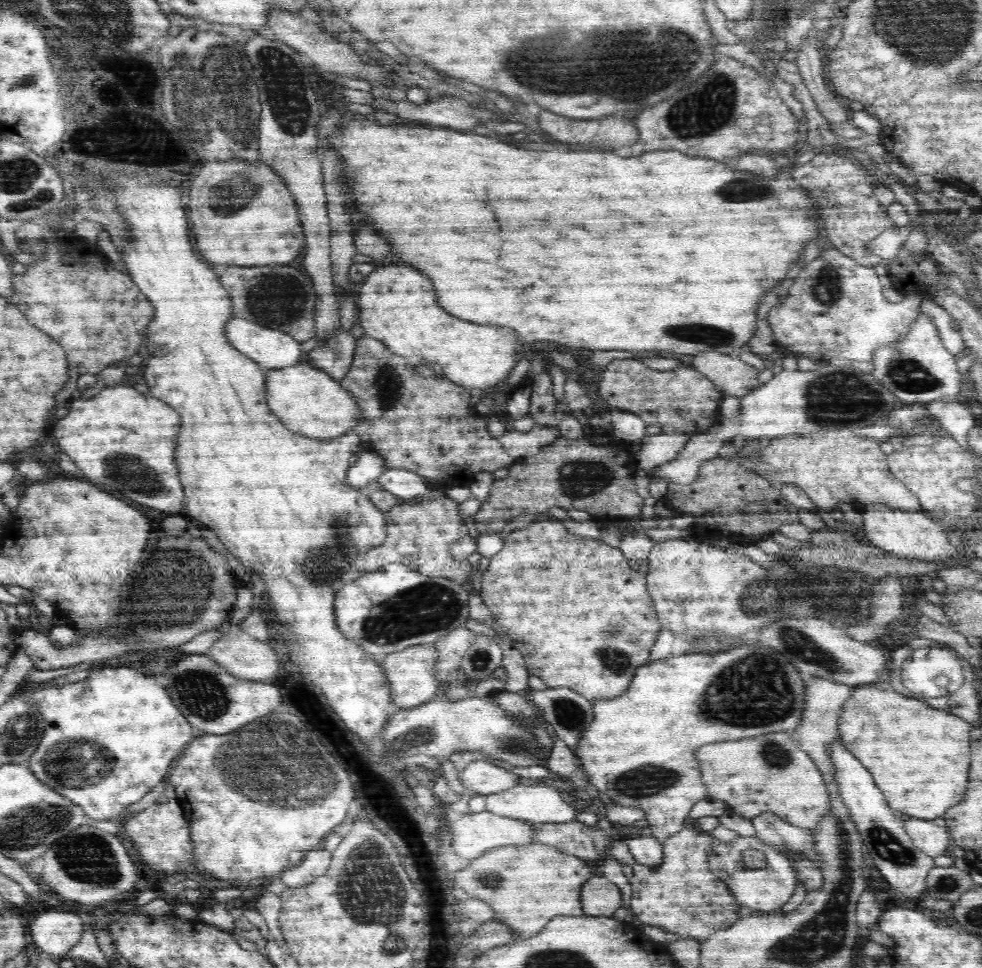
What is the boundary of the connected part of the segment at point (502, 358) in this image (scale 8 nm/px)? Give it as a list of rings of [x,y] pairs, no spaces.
[[[386,266],[386,268],[376,269],[370,272],[355,291],[359,320],[365,334],[369,337],[384,343],[390,352],[408,360],[410,364],[420,364],[422,360],[426,362],[436,362],[442,366],[442,374],[448,380],[454,380],[456,384],[471,389],[488,390],[502,386],[514,366],[519,361],[521,354],[520,340],[518,334],[512,328],[494,328],[494,326],[484,326],[484,324],[470,324],[464,320],[458,320],[454,316],[446,316],[438,304],[434,304],[434,296],[430,296],[430,284],[414,272],[414,268],[402,268],[402,266]]]

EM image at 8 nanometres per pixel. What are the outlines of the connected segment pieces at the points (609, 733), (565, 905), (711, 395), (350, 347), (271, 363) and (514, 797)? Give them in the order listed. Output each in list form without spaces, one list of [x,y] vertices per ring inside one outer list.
[[[744,644],[734,648],[734,652],[726,652],[726,656],[688,654],[661,659],[648,666],[640,665],[624,696],[616,700],[598,698],[594,702],[596,718],[574,752],[582,770],[580,774],[587,775],[607,800],[646,812],[653,829],[651,836],[663,844],[666,837],[684,828],[688,812],[700,800],[708,798],[701,782],[699,764],[694,762],[690,752],[702,744],[714,744],[714,740],[758,737],[762,735],[760,732],[792,733],[800,724],[804,682],[782,653],[764,644]]]
[[[538,842],[492,848],[471,862],[466,870],[454,872],[454,882],[492,906],[495,920],[516,934],[517,941],[534,936],[551,917],[582,916],[582,884],[596,871],[584,859]]]
[[[616,360],[595,378],[598,398],[616,410],[633,412],[647,425],[658,424],[664,434],[696,436],[714,428],[718,421],[718,408],[724,394],[709,378],[706,378],[691,363],[678,365],[668,371],[655,371],[642,360]]]
[[[340,327],[327,341],[316,345],[310,352],[312,366],[339,380],[346,376],[355,353],[356,339]]]
[[[232,316],[232,318],[228,318],[227,324],[223,326],[223,334],[236,350],[254,360],[258,367],[265,371],[300,364],[300,360],[302,360],[300,342],[292,336],[273,328],[264,328],[242,317]]]
[[[548,783],[546,786],[512,785],[508,789],[485,796],[487,811],[492,814],[526,821],[527,823],[569,823],[576,818],[576,810],[562,798],[560,786]]]

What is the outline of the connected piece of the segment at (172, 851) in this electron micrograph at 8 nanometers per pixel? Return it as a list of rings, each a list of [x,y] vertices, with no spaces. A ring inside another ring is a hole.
[[[168,799],[165,804],[156,802],[146,810],[134,813],[123,825],[126,838],[138,850],[140,860],[151,870],[166,876],[198,870],[191,850],[190,819],[186,818],[176,799]]]

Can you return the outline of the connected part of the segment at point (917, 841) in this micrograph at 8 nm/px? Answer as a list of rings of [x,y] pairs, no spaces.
[[[910,818],[903,822],[903,827],[912,839],[918,851],[928,856],[942,856],[946,850],[951,850],[950,834],[945,827],[936,825],[933,820]]]

